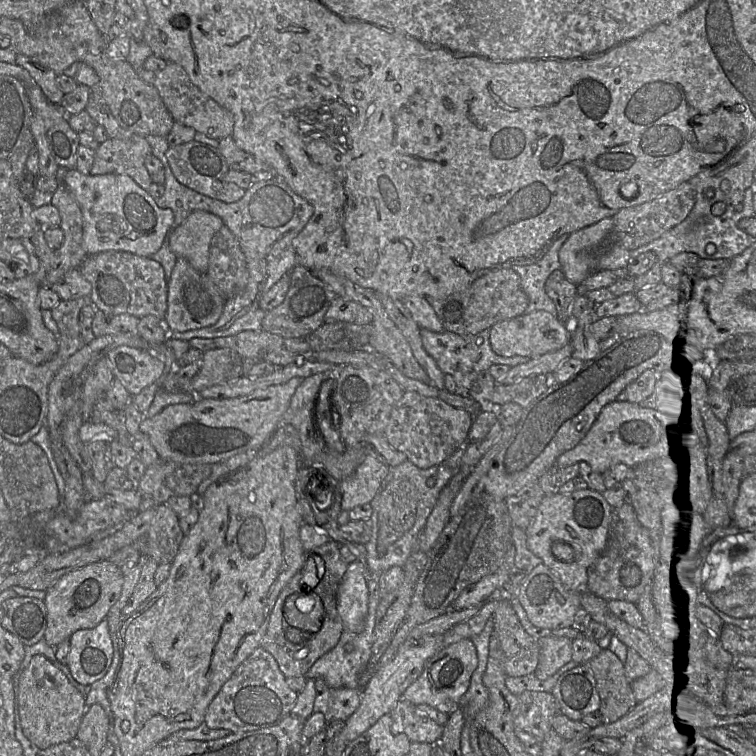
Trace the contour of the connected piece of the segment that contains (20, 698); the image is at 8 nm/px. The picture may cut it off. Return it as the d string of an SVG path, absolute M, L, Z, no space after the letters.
M43 655L32 657L24 669L16 692L23 735L40 750L77 738L86 711L85 697Z

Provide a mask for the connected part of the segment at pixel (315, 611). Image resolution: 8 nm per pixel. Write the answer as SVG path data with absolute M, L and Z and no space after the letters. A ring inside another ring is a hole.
M310 589L288 596L283 606L283 617L288 625L311 633L320 630L324 616L321 598Z

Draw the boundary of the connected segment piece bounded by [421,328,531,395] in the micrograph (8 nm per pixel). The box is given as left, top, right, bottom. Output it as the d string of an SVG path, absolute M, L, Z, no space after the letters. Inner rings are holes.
M421 329L425 350L435 359L444 374L451 374L458 386L455 393L469 395L470 388L477 382L478 375L494 364L508 365L511 368L528 362L531 358L523 356L503 357L496 354L490 344L490 329L477 334L456 334L449 331L434 332Z

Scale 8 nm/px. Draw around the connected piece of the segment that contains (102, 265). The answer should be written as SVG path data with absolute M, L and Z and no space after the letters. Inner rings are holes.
M109 250L87 255L79 270L91 284L89 302L109 316L130 314L137 318L153 315L163 321L167 310L167 281L160 263L150 257Z

